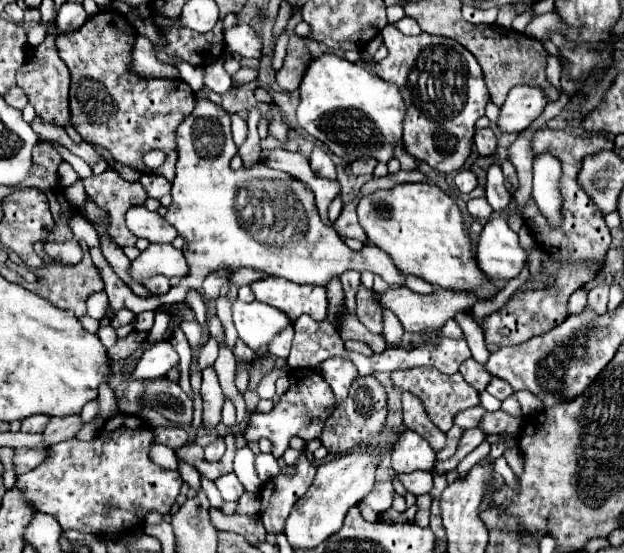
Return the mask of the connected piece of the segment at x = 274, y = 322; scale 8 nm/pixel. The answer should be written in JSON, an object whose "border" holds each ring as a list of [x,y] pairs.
{"border":[[[236,299],[232,304],[232,314],[240,338],[258,355],[254,362],[255,370],[263,373],[261,362],[266,357],[264,354],[268,353],[268,342],[286,326],[290,326],[290,320],[286,320],[286,316],[282,316],[282,312],[276,308],[256,300],[246,304]]]}

